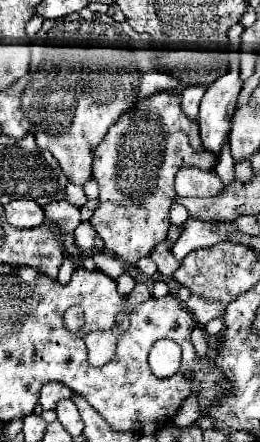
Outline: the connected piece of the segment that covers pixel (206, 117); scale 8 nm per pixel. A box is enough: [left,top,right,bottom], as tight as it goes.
[197,65,241,155]

